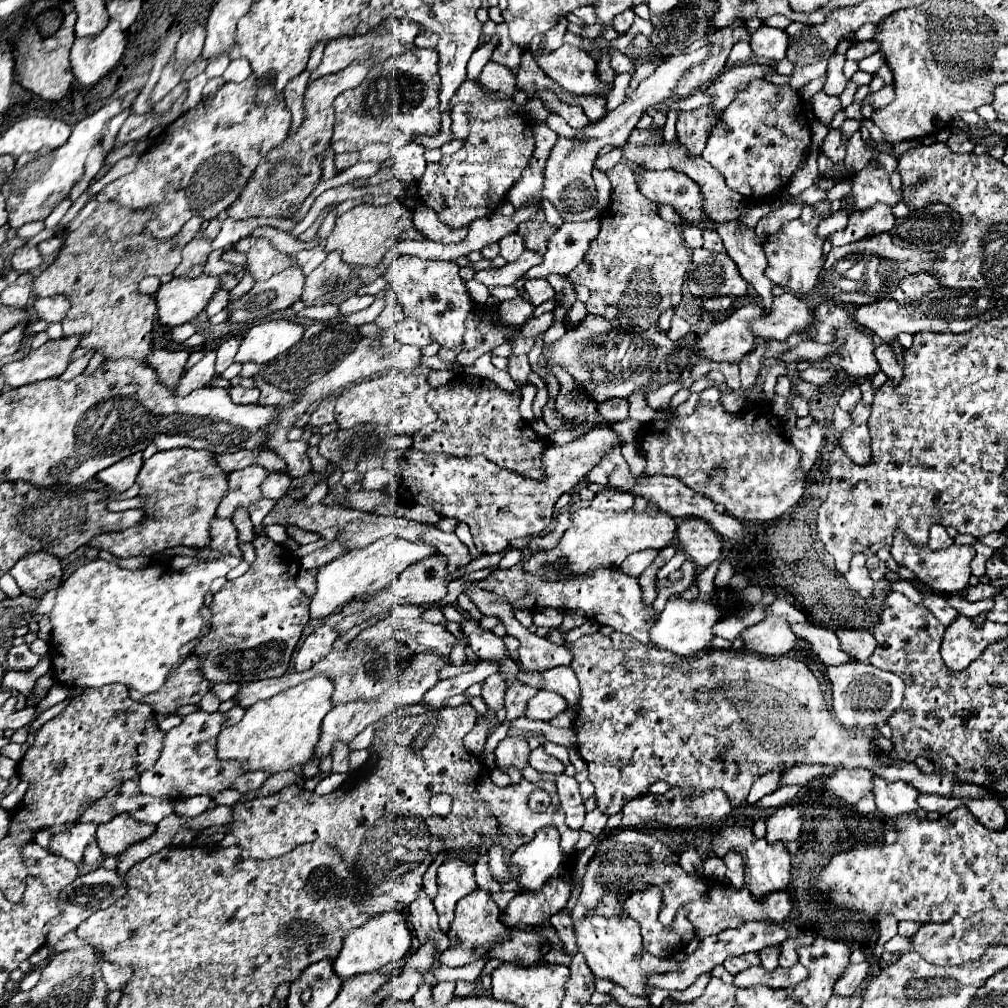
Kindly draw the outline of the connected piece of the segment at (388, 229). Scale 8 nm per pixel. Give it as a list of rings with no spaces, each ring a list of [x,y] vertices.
[[[390,201],[388,205],[380,205],[380,207],[360,205],[336,219],[336,227],[326,241],[326,251],[336,251],[336,249],[342,251],[342,259],[350,265],[376,267],[382,261],[384,253],[396,241],[406,237],[410,231],[416,233],[416,239],[424,239],[424,235],[420,231],[416,231],[412,225],[410,209],[406,205],[402,205],[400,201]]]

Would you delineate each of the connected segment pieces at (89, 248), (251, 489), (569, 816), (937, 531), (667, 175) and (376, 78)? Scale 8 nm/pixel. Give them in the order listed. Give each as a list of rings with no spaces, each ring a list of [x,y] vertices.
[[[100,203],[76,231],[70,231],[56,261],[34,281],[36,297],[64,293],[72,301],[72,309],[62,321],[64,335],[90,331],[90,335],[80,341],[80,347],[100,353],[104,361],[130,357],[136,363],[146,363],[152,351],[156,303],[150,295],[138,293],[136,285],[148,277],[148,273],[156,277],[172,273],[182,261],[182,247],[156,241],[144,231],[148,215],[148,211],[142,213],[120,209],[114,203]]]
[[[246,467],[240,471],[232,471],[228,475],[228,491],[222,497],[222,503],[218,505],[218,517],[232,517],[236,507],[250,507],[250,503],[262,499],[260,483],[266,477],[266,469],[262,467]]]
[[[564,773],[556,775],[556,787],[558,787],[558,797],[560,805],[566,813],[566,825],[570,829],[580,829],[584,823],[584,799],[578,789],[578,781],[574,777],[568,777]]]
[[[938,523],[930,527],[930,541],[928,541],[930,549],[944,549],[944,547],[950,547],[952,543],[954,543],[954,539],[946,533],[946,527],[942,527]]]
[[[642,171],[638,187],[642,195],[646,195],[646,199],[674,207],[686,223],[700,225],[708,221],[702,211],[702,195],[698,185],[680,171]]]
[[[410,49],[402,55],[392,55],[390,59],[378,63],[378,67],[372,67],[370,69],[370,75],[366,75],[366,79],[354,87],[354,89],[348,89],[344,93],[340,93],[336,99],[334,99],[334,111],[336,111],[336,125],[334,125],[334,135],[332,135],[332,149],[336,153],[342,153],[342,151],[360,151],[364,145],[368,143],[386,143],[386,145],[394,145],[394,147],[402,147],[404,141],[412,135],[436,135],[438,133],[438,125],[440,125],[440,111],[438,111],[438,91],[440,91],[440,75],[438,75],[438,53],[436,51],[430,51],[430,49]]]

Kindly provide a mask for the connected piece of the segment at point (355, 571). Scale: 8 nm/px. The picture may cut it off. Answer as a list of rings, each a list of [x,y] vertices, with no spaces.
[[[388,535],[382,537],[374,543],[370,543],[364,549],[356,549],[356,551],[348,551],[342,557],[330,561],[328,565],[324,565],[318,575],[316,575],[316,595],[310,601],[310,617],[312,619],[324,619],[328,615],[332,615],[334,611],[338,611],[338,607],[342,607],[344,603],[350,603],[354,597],[370,597],[376,591],[388,587],[406,567],[410,567],[416,561],[422,561],[430,555],[438,553],[432,545],[424,543],[422,539],[418,541],[406,541],[398,535]]]

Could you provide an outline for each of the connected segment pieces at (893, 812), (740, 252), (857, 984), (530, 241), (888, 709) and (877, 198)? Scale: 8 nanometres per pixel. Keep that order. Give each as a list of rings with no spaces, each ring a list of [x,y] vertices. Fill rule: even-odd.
[[[874,775],[872,793],[874,793],[874,801],[880,815],[888,819],[896,819],[902,813],[910,813],[918,809],[918,803],[916,803],[918,791],[904,781],[888,783],[882,777]]]
[[[740,219],[712,221],[712,227],[722,237],[726,253],[738,265],[740,275],[760,295],[760,299],[764,303],[764,309],[770,311],[774,283],[770,283],[770,279],[766,279],[766,275],[764,275],[766,257],[764,257],[764,251],[762,251],[762,243],[756,239],[754,229],[744,227],[744,223],[740,223]]]
[[[862,961],[858,965],[848,965],[844,969],[842,977],[836,981],[834,993],[836,995],[848,995],[848,997],[854,995],[862,987],[862,983],[868,977],[868,973],[870,973],[870,963],[868,961]]]
[[[542,211],[534,219],[530,219],[528,223],[522,223],[518,227],[518,235],[522,235],[524,247],[534,251],[534,253],[540,253],[540,255],[546,253],[546,243],[554,235],[554,231],[556,229],[546,223]]]
[[[850,661],[850,663],[826,667],[826,675],[832,681],[834,713],[836,713],[838,721],[846,729],[852,729],[852,731],[872,729],[876,725],[886,723],[886,719],[902,703],[902,697],[904,697],[902,679],[898,675],[882,671],[870,663]]]
[[[872,159],[860,173],[850,177],[852,181],[852,195],[854,195],[854,209],[868,209],[876,203],[896,205],[902,201],[890,185],[890,175],[884,167],[876,167],[876,159]]]

